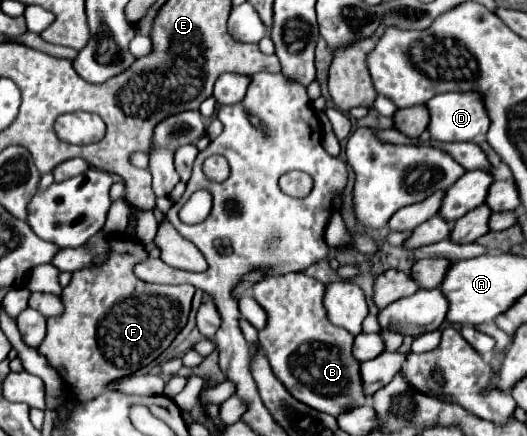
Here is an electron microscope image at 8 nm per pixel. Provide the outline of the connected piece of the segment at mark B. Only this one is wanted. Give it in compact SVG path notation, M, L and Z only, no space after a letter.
M302 272L264 278L258 284L254 284L254 288L252 288L256 302L260 302L260 306L264 306L264 310L268 312L268 326L264 330L260 330L258 336L260 336L262 352L266 354L276 378L284 384L284 388L296 400L300 400L302 404L306 404L318 412L326 412L336 418L344 410L368 404L368 400L362 390L360 362L352 354L354 336L348 334L346 330L340 330L338 326L334 326L328 320L326 310L324 310L324 302L322 302L324 292L326 292L326 286L322 282L318 282L316 278L310 278Z

